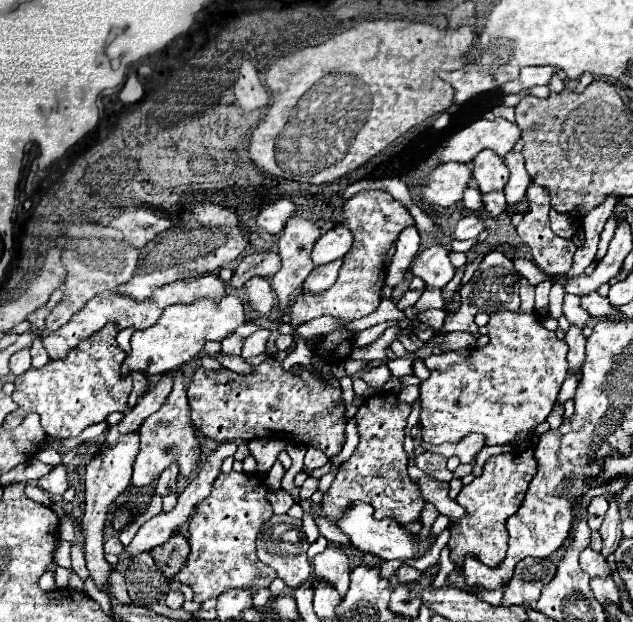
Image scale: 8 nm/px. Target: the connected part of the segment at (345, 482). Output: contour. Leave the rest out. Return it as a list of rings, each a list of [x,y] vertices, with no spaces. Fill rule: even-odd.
[[[379,392],[363,400],[355,422],[359,430],[359,444],[351,458],[341,464],[331,488],[323,494],[321,510],[331,520],[337,520],[349,502],[365,500],[375,508],[377,520],[393,518],[399,524],[415,522],[421,516],[425,502],[417,496],[417,484],[407,474],[407,454],[403,450],[403,434],[411,406],[401,402],[393,392]]]

